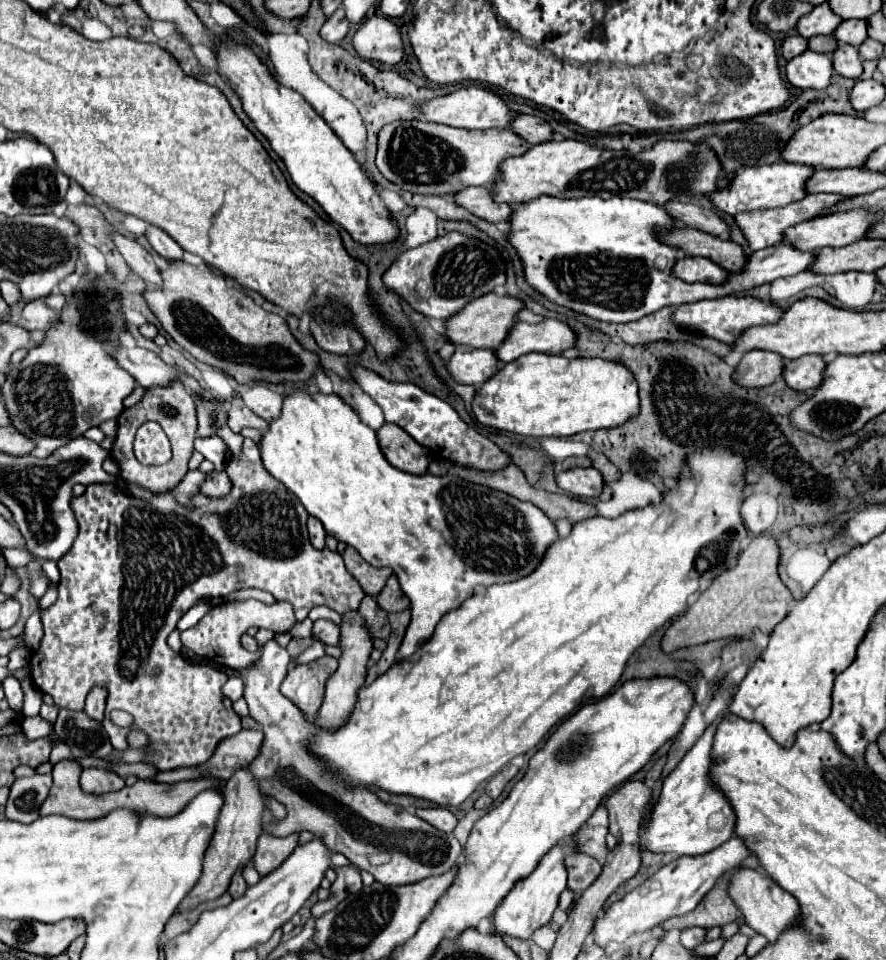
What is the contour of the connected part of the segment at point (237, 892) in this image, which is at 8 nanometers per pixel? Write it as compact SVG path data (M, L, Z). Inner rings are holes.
M239 868L239 872L235 872L235 876L231 878L231 884L229 884L229 892L231 892L233 898L239 898L245 892L245 888L247 888L241 872L243 872L243 868Z

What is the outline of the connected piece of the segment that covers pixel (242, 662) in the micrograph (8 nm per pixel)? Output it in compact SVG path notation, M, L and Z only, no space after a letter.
M241 600L241 602L227 602L221 606L211 608L193 628L181 632L183 646L191 648L199 656L207 656L215 660L221 666L229 666L235 670L247 668L253 660L257 660L257 654L247 652L241 646L241 636L251 628L269 628L273 632L287 632L295 624L293 608L287 602L275 602L271 606L259 602L259 600Z

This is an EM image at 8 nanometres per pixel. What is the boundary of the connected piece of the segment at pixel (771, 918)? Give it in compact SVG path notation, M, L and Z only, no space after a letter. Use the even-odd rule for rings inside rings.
M745 868L737 870L731 878L729 894L735 900L741 914L745 916L745 922L757 934L763 934L769 942L775 942L787 928L793 928L795 924L799 924L799 904L795 904L795 896L791 896L789 892L783 892L783 888L779 888L779 884L771 882L769 878L761 876L755 870L745 870Z

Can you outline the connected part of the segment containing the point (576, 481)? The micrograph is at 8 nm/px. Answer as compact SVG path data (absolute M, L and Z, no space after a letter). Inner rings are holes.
M571 468L557 474L557 484L571 496L597 498L603 492L603 476L595 468Z

